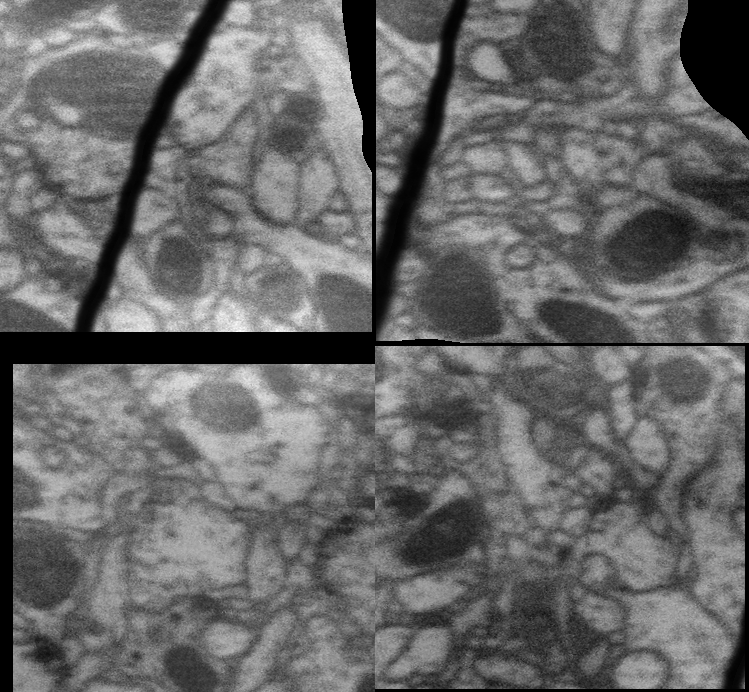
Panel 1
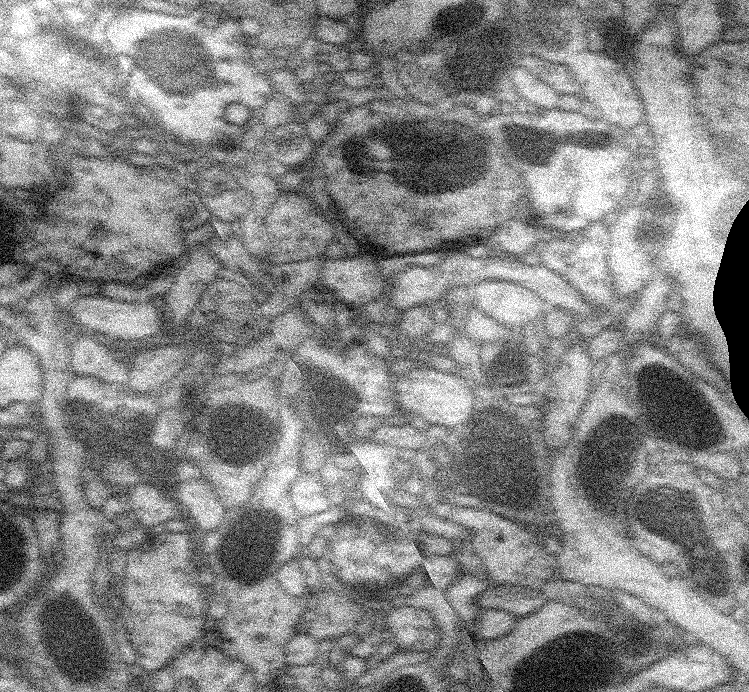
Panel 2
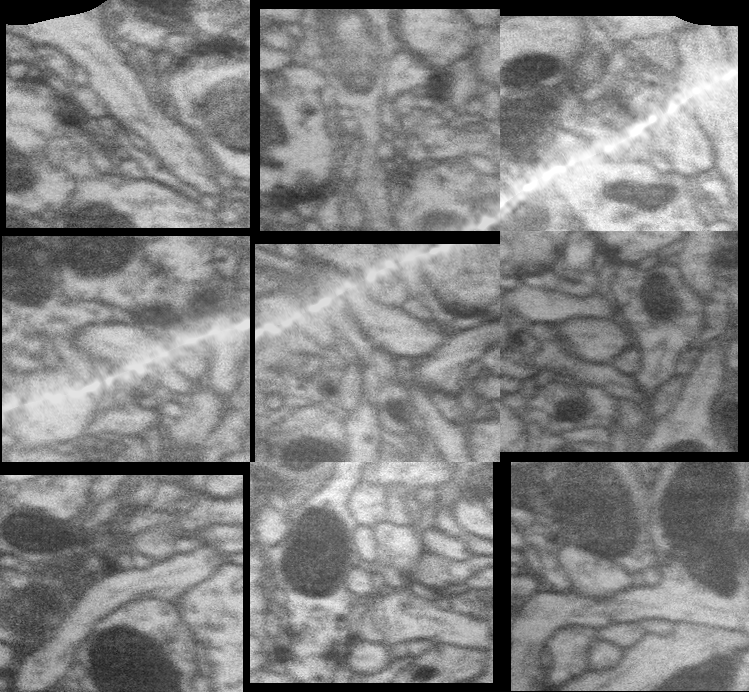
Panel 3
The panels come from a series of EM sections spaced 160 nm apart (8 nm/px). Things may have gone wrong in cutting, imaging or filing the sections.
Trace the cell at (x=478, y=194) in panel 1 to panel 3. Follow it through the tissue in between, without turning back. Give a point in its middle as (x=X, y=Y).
(x=410, y=617)

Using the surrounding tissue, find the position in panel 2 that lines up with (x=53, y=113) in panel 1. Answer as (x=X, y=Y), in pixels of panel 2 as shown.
(x=372, y=164)

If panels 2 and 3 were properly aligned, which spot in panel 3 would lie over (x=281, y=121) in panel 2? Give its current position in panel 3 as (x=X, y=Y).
(x=352, y=183)

